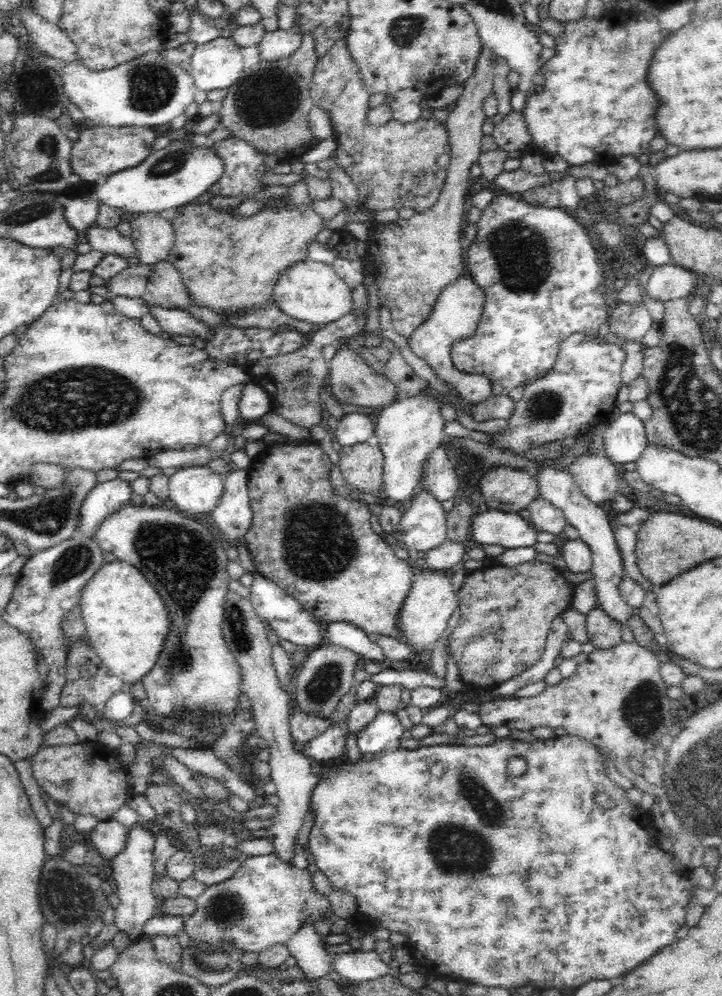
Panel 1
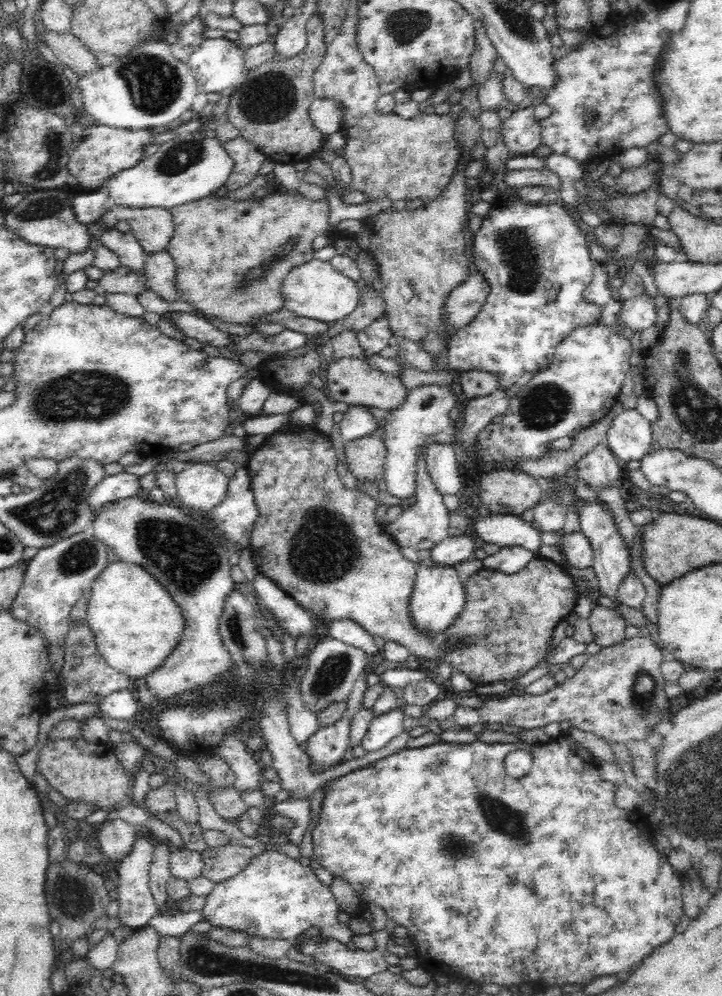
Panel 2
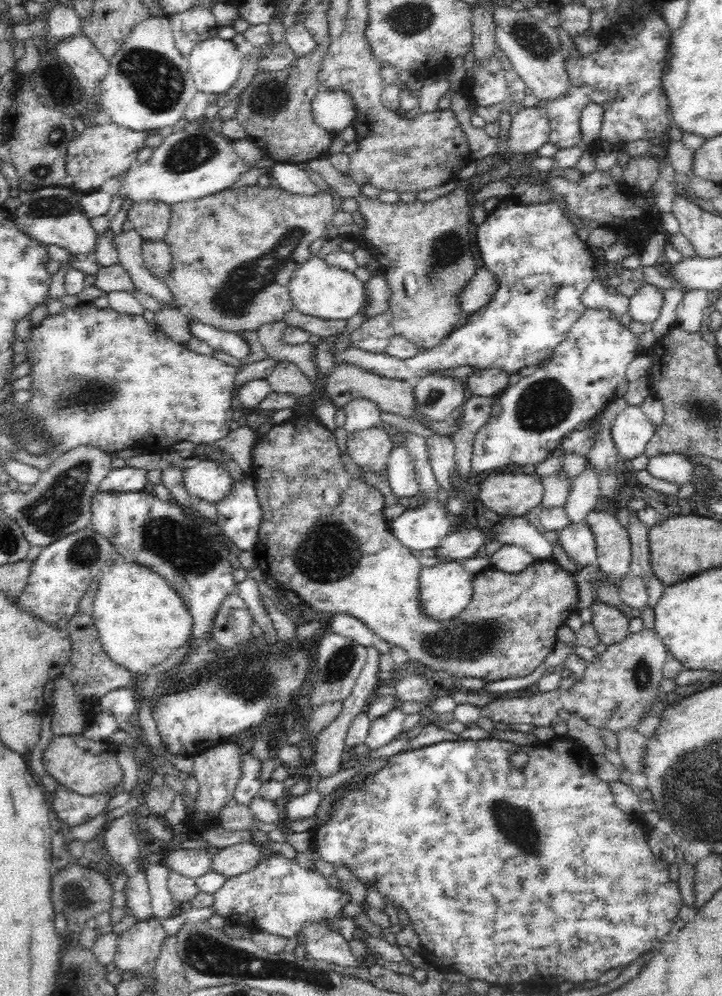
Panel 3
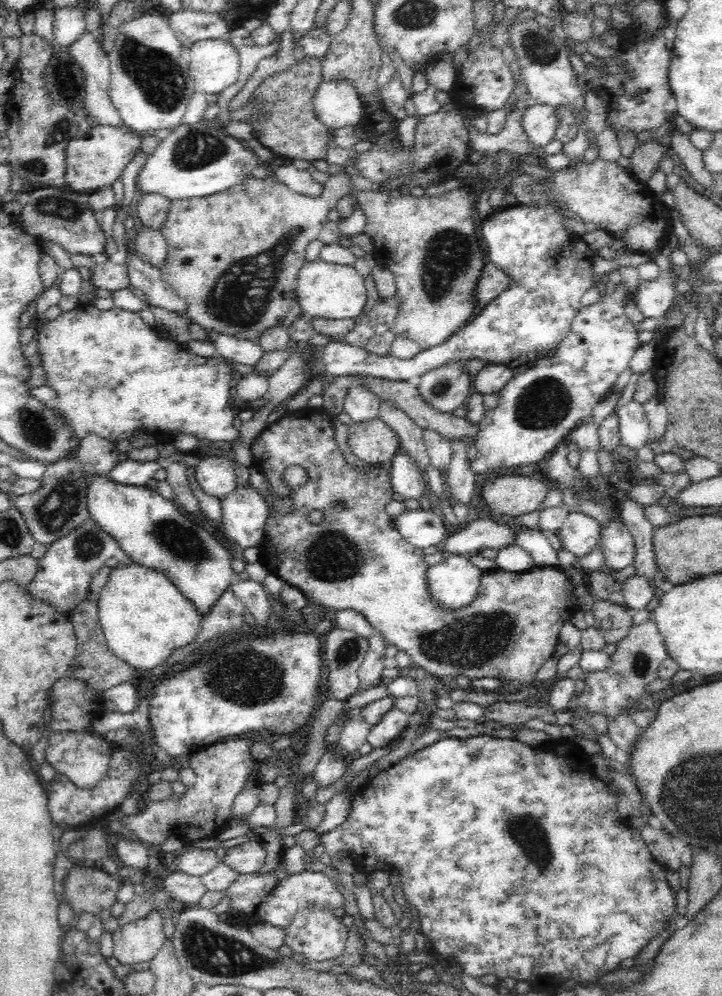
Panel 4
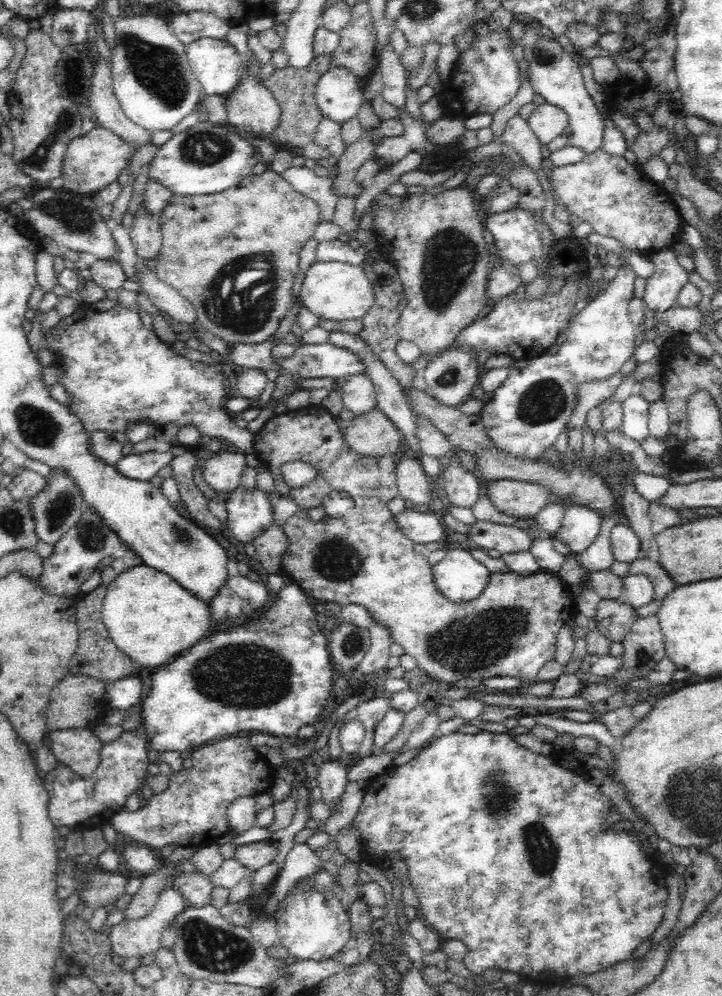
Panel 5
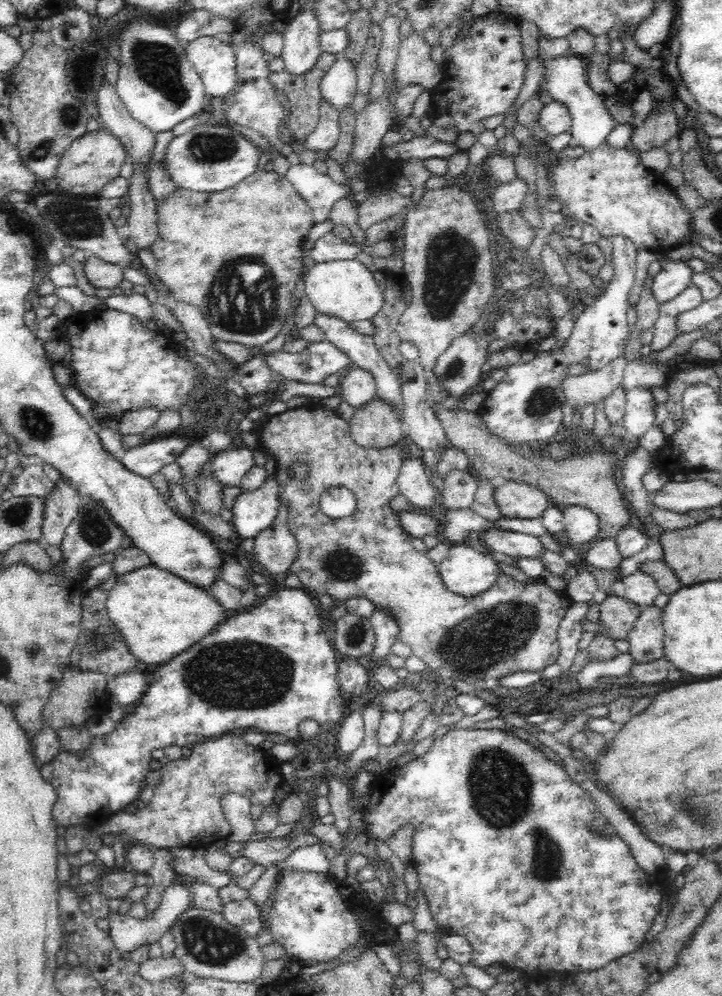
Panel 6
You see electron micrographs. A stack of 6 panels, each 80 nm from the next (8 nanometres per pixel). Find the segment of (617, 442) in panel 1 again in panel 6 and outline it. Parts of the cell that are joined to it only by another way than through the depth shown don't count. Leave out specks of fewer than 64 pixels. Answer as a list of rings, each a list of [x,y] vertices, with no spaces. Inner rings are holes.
[[[635,387],[626,393],[625,416],[621,424],[629,436],[640,439],[648,430],[652,430],[656,404],[648,388]]]

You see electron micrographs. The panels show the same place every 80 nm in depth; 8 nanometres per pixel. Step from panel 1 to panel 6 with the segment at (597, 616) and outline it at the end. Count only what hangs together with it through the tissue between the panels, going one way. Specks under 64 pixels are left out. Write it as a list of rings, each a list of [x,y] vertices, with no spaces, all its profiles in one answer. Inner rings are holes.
[[[618,595],[605,596],[599,602],[599,632],[614,640],[627,640],[641,609]]]

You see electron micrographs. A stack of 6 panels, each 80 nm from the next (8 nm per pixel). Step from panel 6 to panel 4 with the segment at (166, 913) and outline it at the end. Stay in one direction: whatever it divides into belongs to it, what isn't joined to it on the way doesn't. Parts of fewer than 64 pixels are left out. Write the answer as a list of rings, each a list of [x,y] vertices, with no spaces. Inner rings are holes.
[[[158,910],[144,919],[120,926],[114,930],[113,956],[120,964],[151,962],[165,943],[164,921]]]

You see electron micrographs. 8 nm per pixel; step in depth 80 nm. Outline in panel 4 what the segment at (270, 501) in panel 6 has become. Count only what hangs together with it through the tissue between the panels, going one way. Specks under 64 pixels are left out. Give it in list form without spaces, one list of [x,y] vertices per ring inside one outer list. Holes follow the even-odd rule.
[[[237,485],[221,503],[225,535],[244,549],[258,547],[265,538],[265,526],[271,513],[264,496],[251,485]]]

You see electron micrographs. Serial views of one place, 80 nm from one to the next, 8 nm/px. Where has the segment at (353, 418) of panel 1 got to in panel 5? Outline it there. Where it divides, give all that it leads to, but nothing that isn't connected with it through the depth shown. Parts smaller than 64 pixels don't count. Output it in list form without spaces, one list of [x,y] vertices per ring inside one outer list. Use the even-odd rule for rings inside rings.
[[[349,375],[349,380],[341,386],[343,408],[354,413],[355,417],[370,413],[377,407],[377,393],[367,375]]]

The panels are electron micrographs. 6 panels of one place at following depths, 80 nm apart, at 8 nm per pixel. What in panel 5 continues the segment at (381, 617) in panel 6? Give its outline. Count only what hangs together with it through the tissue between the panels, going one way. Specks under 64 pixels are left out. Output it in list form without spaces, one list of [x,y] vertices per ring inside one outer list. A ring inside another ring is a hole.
[[[373,622],[369,626],[371,632],[371,647],[368,650],[363,662],[358,664],[357,672],[367,685],[368,680],[372,679],[374,672],[387,669],[390,656],[390,644],[392,644],[390,630],[381,622]]]

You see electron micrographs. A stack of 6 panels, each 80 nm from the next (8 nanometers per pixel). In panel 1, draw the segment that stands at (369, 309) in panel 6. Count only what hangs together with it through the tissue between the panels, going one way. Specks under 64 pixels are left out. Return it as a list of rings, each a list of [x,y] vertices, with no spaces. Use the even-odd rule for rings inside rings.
[[[308,258],[284,269],[278,280],[273,279],[273,304],[294,320],[318,326],[339,322],[345,314],[351,312],[351,292],[346,282],[336,276],[332,265]]]

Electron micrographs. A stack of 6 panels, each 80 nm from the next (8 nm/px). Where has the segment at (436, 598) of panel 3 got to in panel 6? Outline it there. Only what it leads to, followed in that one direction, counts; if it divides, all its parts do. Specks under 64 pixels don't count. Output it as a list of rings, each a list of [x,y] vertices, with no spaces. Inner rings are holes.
[[[460,542],[458,544],[450,544],[450,548],[446,558],[437,566],[439,575],[446,588],[457,594],[458,596],[478,596],[481,592],[488,590],[494,582],[497,581],[498,575],[502,573],[498,569],[498,561],[496,561],[489,549],[486,553],[479,553],[468,543]]]

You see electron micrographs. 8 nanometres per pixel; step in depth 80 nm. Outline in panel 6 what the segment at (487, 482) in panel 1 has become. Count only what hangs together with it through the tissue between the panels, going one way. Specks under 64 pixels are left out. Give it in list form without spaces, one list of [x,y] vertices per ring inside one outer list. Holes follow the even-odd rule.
[[[507,481],[495,488],[493,497],[502,517],[508,519],[541,518],[553,503],[542,489],[520,481]]]

